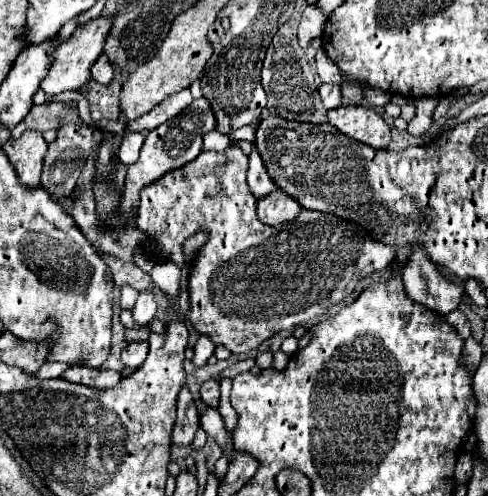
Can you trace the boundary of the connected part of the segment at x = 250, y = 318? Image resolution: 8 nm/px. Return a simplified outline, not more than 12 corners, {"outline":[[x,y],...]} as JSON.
{"outline":[[248,156],[140,192],[142,250],[232,354],[312,326],[394,248],[338,216],[256,216]]}

